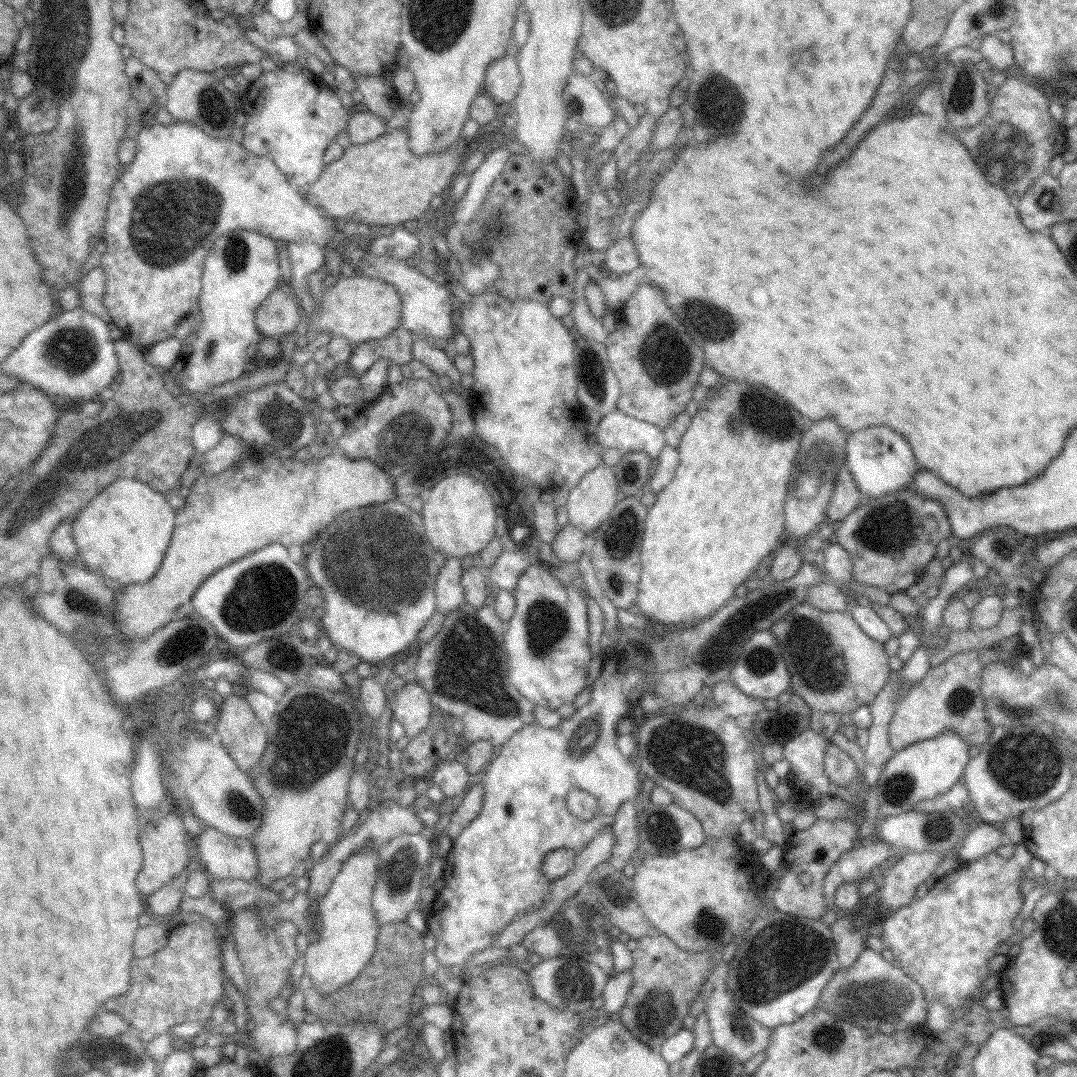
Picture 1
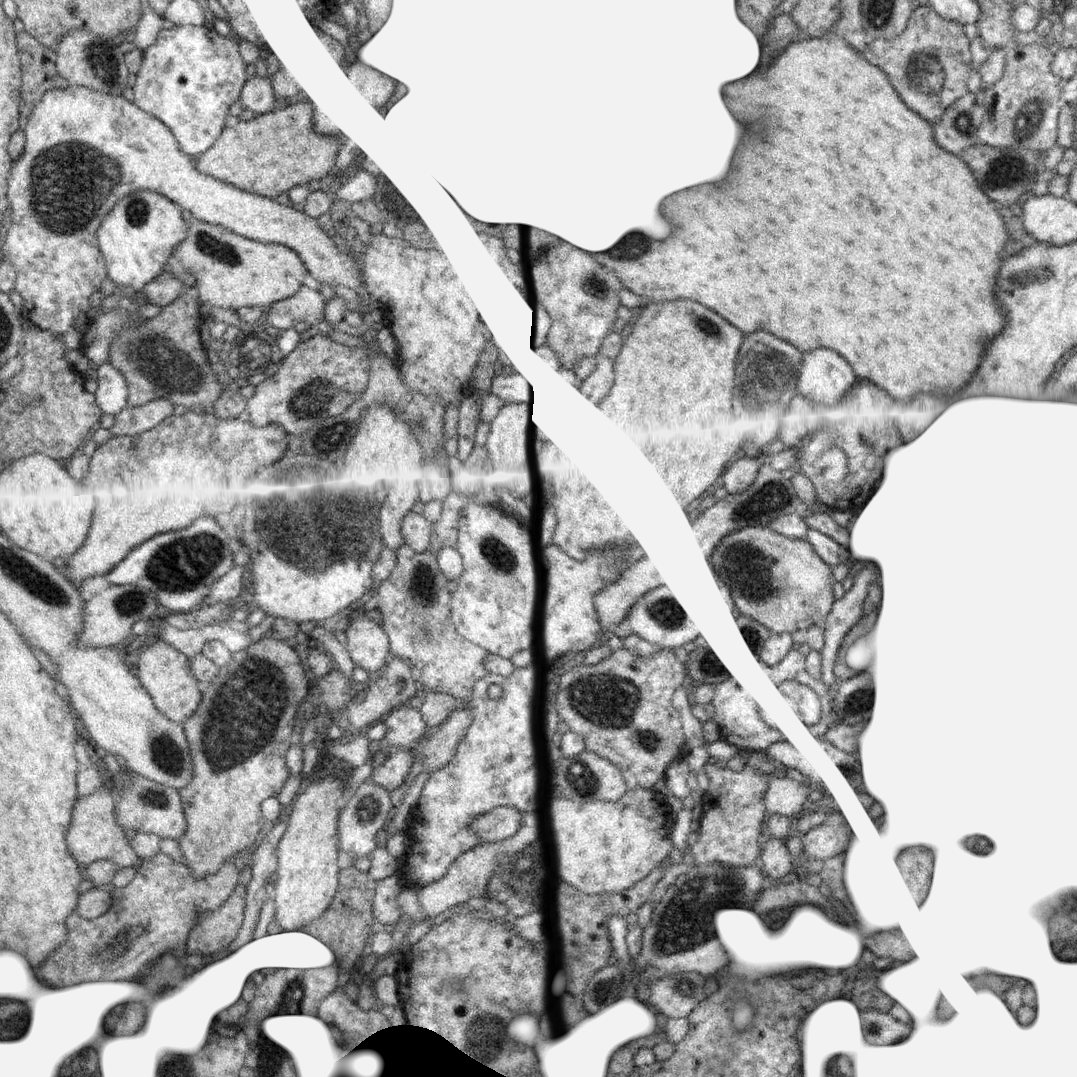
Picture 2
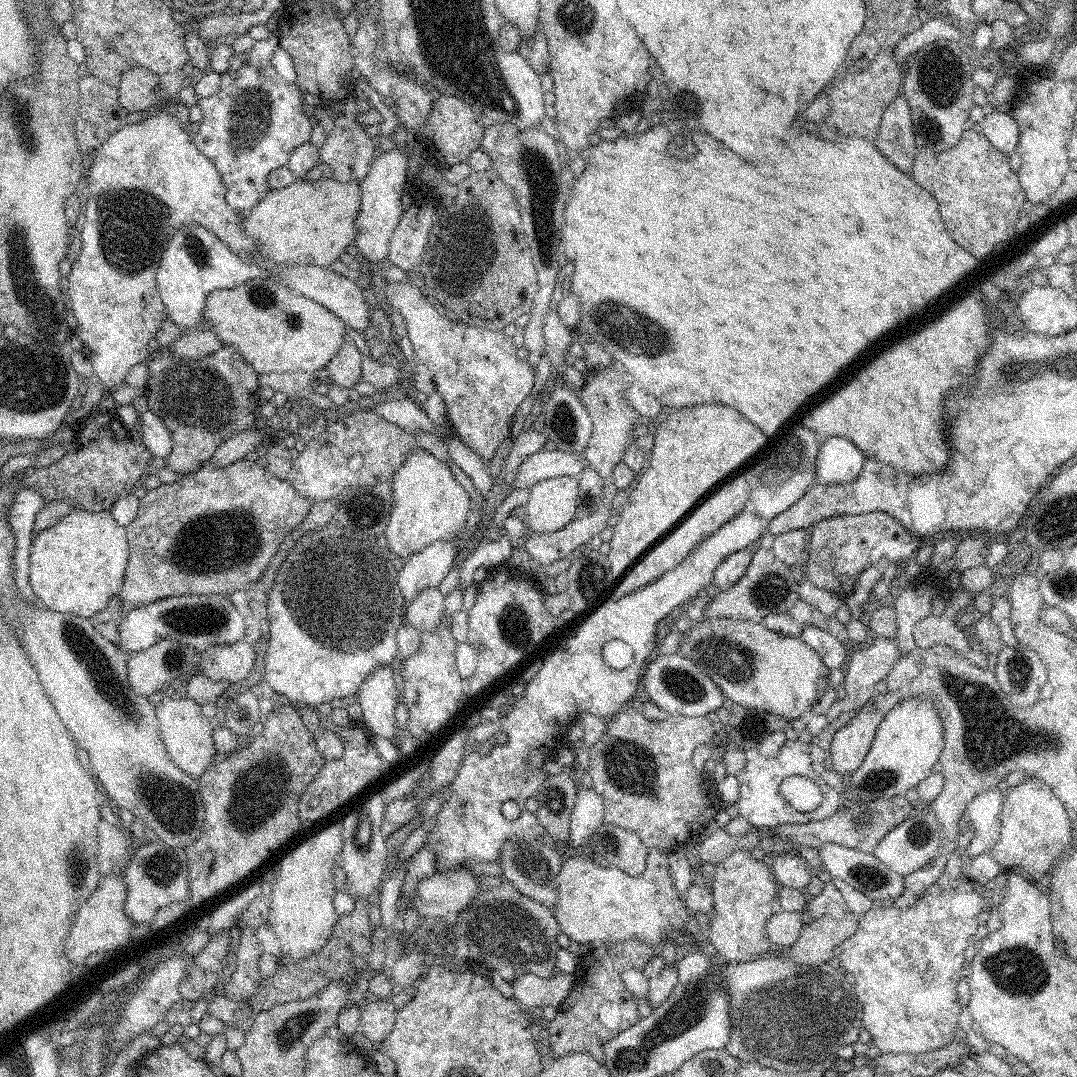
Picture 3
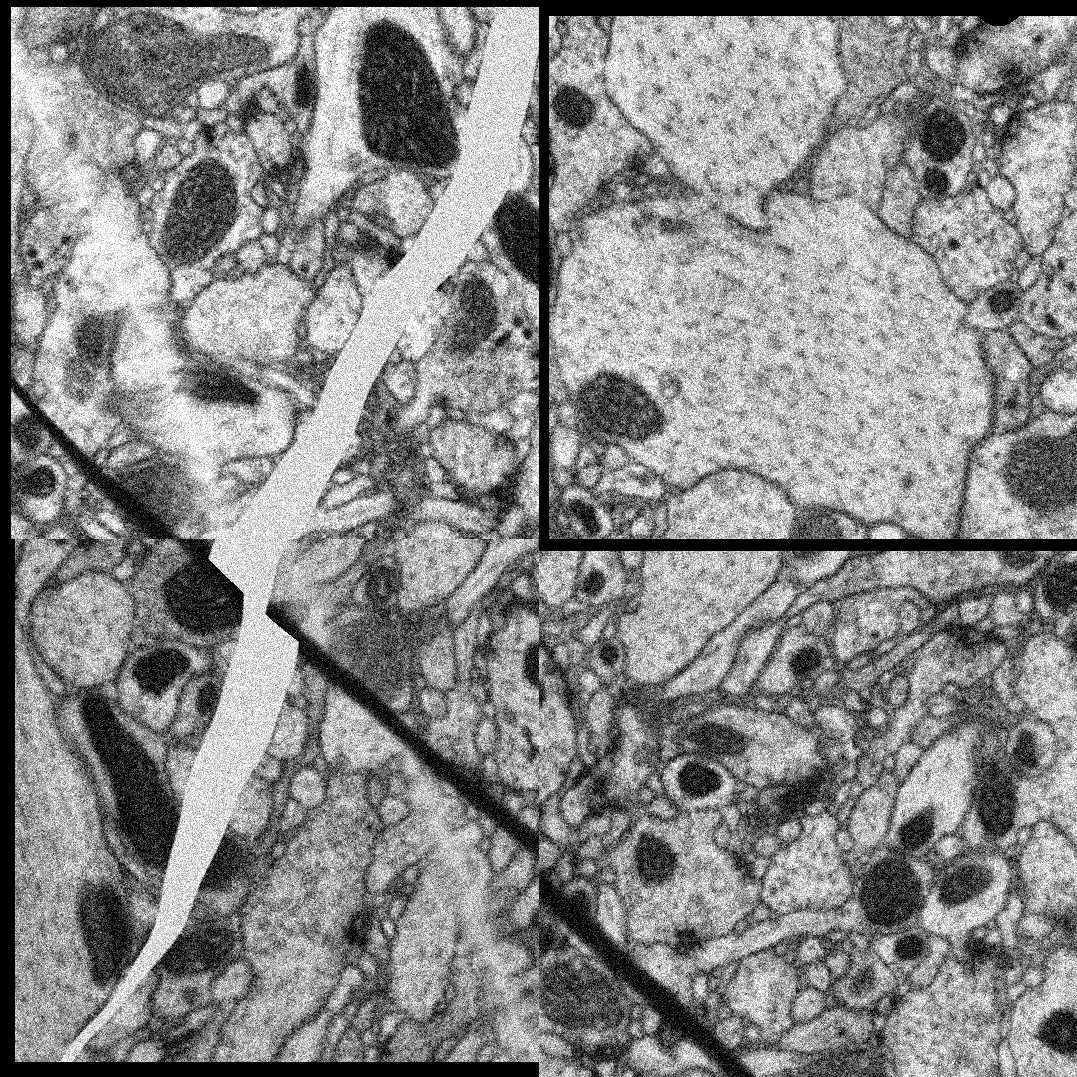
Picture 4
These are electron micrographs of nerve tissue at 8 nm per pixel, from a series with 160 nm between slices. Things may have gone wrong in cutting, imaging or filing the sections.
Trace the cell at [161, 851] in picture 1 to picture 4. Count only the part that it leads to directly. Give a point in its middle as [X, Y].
[133, 1010]

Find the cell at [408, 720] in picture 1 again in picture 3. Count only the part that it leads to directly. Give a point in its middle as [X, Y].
[377, 698]

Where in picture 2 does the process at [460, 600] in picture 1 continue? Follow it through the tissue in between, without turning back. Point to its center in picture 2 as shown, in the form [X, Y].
[401, 499]

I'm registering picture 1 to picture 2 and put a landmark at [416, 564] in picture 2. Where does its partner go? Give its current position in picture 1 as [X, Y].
[469, 615]

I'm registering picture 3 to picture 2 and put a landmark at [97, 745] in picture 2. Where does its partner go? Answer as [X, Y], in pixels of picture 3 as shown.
[118, 807]

